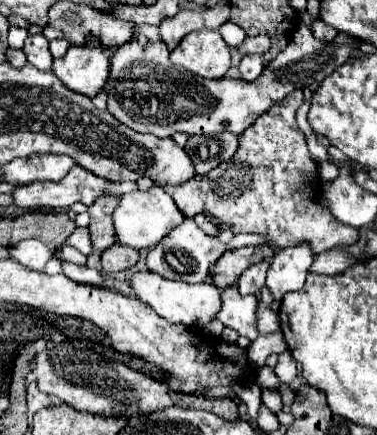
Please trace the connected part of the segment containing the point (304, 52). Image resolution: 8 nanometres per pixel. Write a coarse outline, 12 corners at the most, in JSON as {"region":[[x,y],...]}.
{"region":[[301,23],[247,83],[173,67],[157,27],[111,57],[107,111],[157,137],[241,135],[361,39]]}

